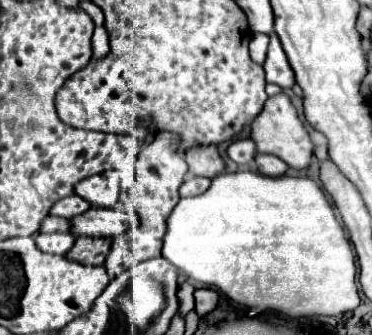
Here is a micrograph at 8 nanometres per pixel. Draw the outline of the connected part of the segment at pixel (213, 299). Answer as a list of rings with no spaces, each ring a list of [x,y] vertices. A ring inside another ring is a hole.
[[[208,288],[196,290],[194,298],[196,298],[198,316],[206,316],[206,314],[210,314],[210,312],[214,312],[218,308],[218,294],[214,290],[208,290]]]

